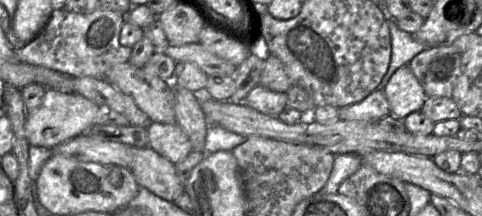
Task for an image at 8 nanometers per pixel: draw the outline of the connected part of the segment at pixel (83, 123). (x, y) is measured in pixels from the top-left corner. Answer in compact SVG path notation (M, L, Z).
M46 89L42 103L37 109L26 113L25 134L31 146L55 148L87 130L95 124L102 108L79 94L62 93Z

